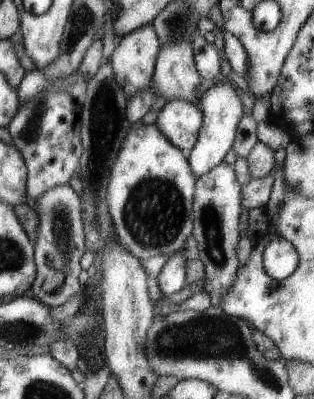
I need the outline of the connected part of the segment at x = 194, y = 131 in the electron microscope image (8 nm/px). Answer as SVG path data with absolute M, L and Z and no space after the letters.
M182 99L167 102L159 111L155 124L185 156L188 156L199 141L203 121L204 112L200 104Z

